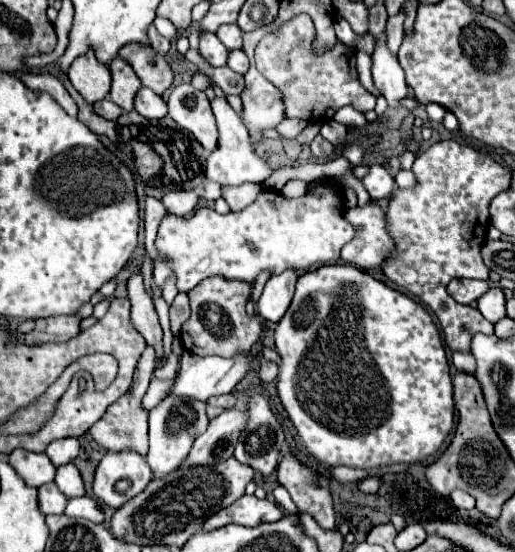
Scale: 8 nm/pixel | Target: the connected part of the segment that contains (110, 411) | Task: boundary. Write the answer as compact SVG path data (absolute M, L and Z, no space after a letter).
M151 345L145 347L145 351L139 357L137 369L133 375L133 383L131 389L124 395L119 397L112 405L107 407L107 413L103 415L103 419L99 419L85 435L91 435L91 439L95 439L101 447L105 447L107 451L113 453L121 453L127 449L135 449L141 457L145 457L148 452L148 412L141 409L141 399L149 387L149 379L151 379L151 371L155 365L155 349L151 349Z

